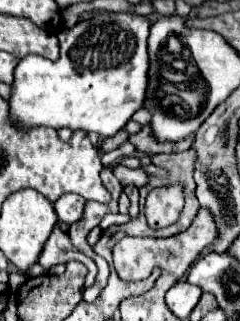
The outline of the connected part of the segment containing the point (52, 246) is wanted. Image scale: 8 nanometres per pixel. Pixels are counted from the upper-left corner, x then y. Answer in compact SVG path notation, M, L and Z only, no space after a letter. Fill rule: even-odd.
M55 224L53 232L51 232L49 240L45 242L45 248L43 248L43 252L41 252L41 256L39 256L39 262L31 268L31 276L45 274L45 272L47 272L49 268L53 268L55 264L69 262L69 260L79 260L79 262L83 262L83 264L87 266L89 272L87 272L87 282L85 282L85 286L91 286L91 284L95 282L95 276L97 276L97 266L95 266L95 262L93 262L89 256L85 256L83 252L79 252L79 250L71 244L69 236L59 228L59 224Z

